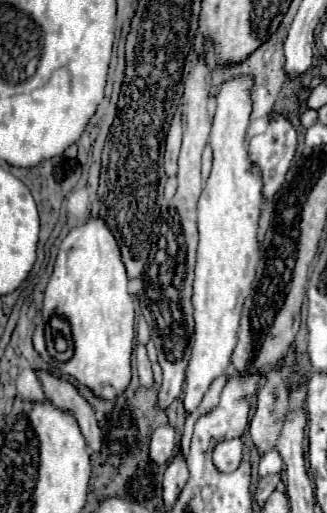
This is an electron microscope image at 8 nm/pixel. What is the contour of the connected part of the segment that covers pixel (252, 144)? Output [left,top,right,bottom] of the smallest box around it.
[249,118,297,198]

